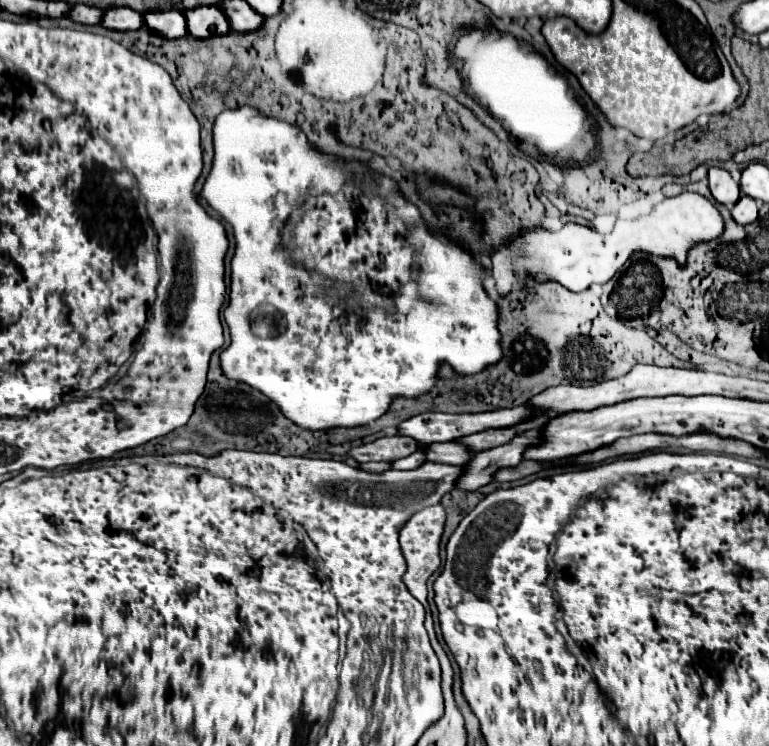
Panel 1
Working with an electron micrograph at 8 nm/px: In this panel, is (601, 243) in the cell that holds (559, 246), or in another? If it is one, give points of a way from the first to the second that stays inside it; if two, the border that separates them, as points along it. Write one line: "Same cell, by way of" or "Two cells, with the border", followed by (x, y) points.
Same cell, by way of (580, 248)

